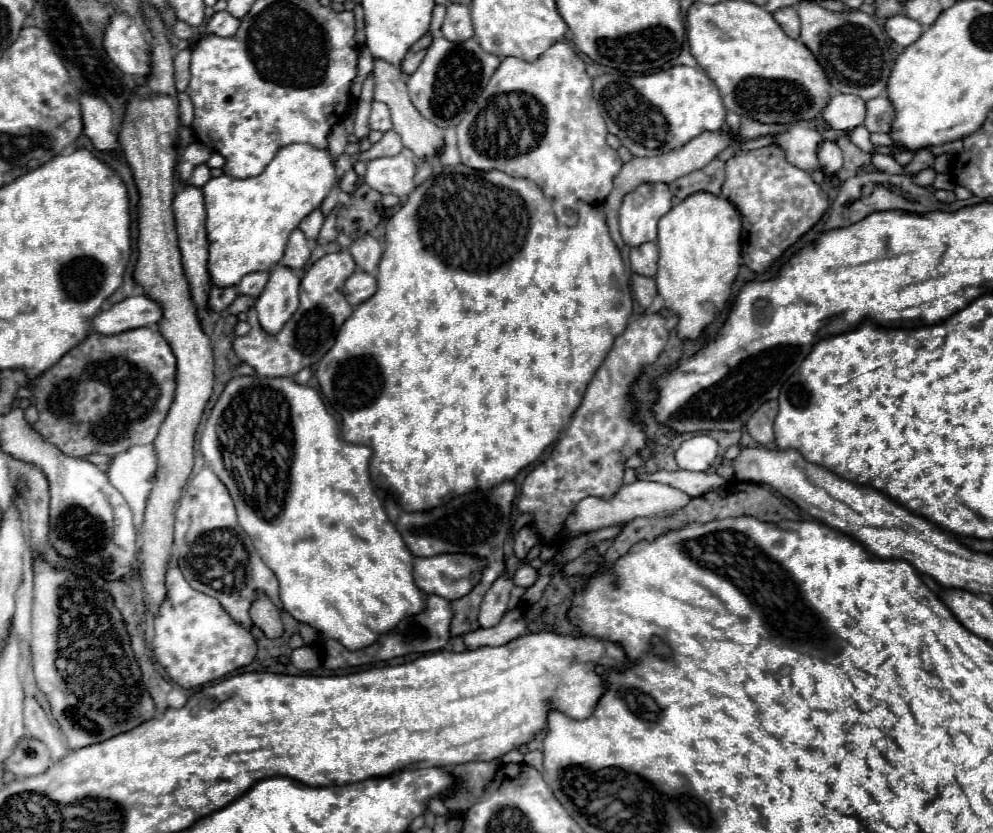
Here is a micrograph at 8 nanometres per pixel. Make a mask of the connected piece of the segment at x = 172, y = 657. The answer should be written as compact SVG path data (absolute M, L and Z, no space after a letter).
M171 566L167 574L167 590L169 592L161 606L161 612L153 618L153 654L159 660L159 664L169 672L171 680L175 680L183 688L199 688L253 662L257 654L257 644L251 632L233 622L233 618L221 608L221 604L215 598L193 590L175 566Z

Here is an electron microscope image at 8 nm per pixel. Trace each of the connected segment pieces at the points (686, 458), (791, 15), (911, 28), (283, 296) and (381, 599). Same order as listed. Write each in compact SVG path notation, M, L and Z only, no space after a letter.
M693 436L681 444L675 460L681 470L705 472L717 460L717 442L711 436Z
M781 8L781 12L773 12L773 18L783 28L783 32L791 38L799 38L799 16L795 8Z
M905 14L891 16L891 18L887 20L887 24L885 24L887 36L889 36L893 42L897 42L899 46L903 46L903 48L907 48L909 44L917 42L923 30L925 30L925 28L923 28L921 24L917 24L913 18L909 18L909 16L905 16Z
M279 266L271 272L263 294L255 302L259 324L269 336L275 336L297 310L299 284L301 272L295 272L285 266Z
M267 376L233 378L225 386L223 394L219 396L217 404L211 410L211 416L205 424L205 430L199 440L199 450L201 450L203 458L209 462L209 466L213 468L213 472L227 486L233 502L235 502L241 528L251 538L251 542L257 548L263 562L275 572L275 576L279 580L279 588L281 588L279 590L281 602L283 602L285 610L297 622L313 626L315 630L325 634L325 638L333 638L333 640L345 644L345 648L349 648L349 650L361 650L361 648L367 648L369 644L373 644L373 640L377 640L377 636L391 632L401 620L405 620L405 616L417 616L425 610L423 592L417 588L417 584L413 580L413 554L405 546L397 528L387 518L383 502L379 500L379 496L373 490L373 484L369 478L371 448L369 446L355 446L355 444L341 440L337 422L331 414L327 414L325 404L319 398L317 390L313 390L309 386L301 386L301 384L293 382L291 378L267 378Z

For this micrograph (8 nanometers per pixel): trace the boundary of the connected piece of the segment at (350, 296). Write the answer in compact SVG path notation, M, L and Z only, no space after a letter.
M357 270L353 276L349 276L349 280L343 286L343 294L351 306L357 306L357 304L369 300L369 296L373 296L373 292L377 292L375 276L369 272L361 272L361 270Z

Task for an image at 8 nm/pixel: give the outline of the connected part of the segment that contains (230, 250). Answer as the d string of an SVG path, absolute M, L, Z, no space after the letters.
M289 144L269 162L269 166L253 178L237 180L227 174L211 178L201 190L205 196L207 210L207 238L209 238L209 274L217 286L237 286L245 274L271 270L271 264L279 264L289 240L289 234L305 220L311 212L321 208L333 186L339 184L335 164L329 148L315 148L311 144Z

